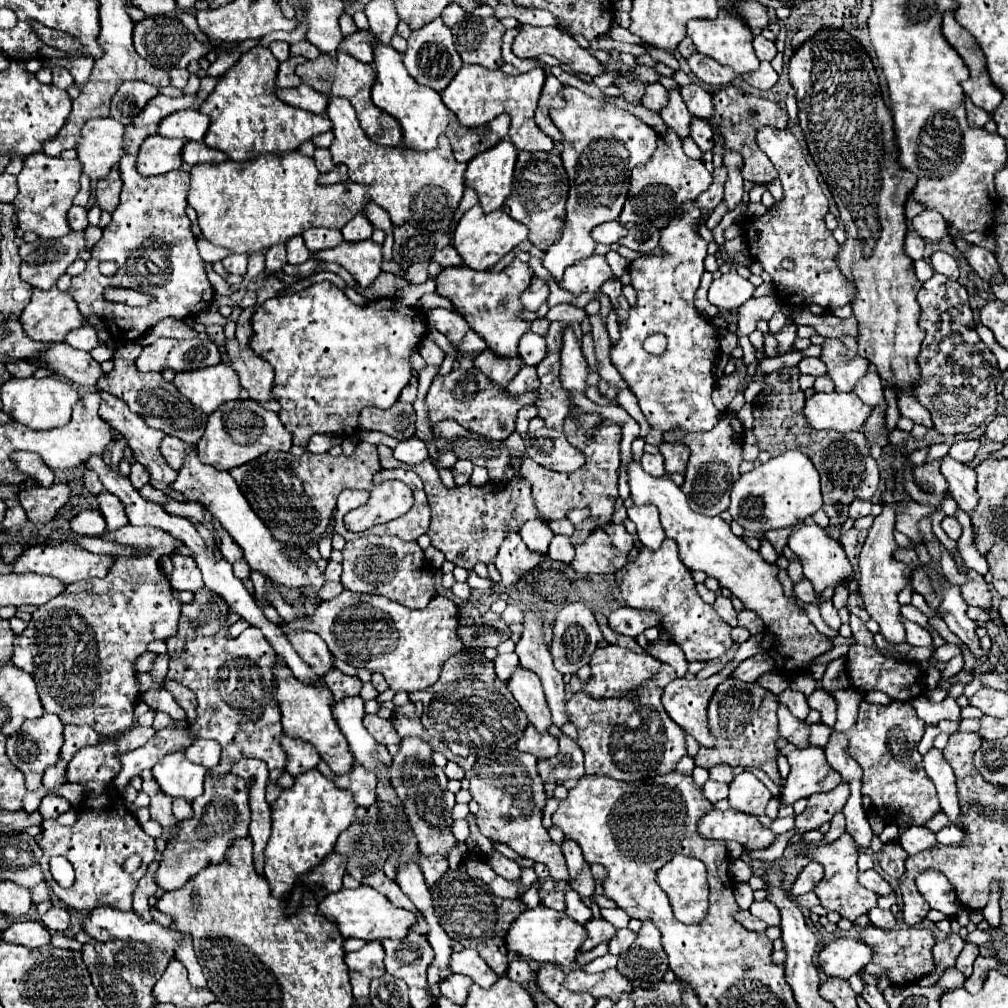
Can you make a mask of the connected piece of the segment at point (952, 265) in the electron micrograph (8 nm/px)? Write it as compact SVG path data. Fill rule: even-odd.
M932 254L930 264L932 264L934 272L938 272L938 274L944 274L944 276L954 278L954 280L958 278L958 264L956 264L956 260L952 256L948 256L948 254Z

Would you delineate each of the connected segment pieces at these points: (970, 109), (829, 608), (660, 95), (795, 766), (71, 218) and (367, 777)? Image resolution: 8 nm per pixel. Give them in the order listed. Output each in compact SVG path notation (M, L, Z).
M966 98L966 114L968 114L968 124L972 126L972 128L984 128L984 124L990 120L990 114L986 112L986 110L980 110L980 108L976 108L974 104L972 104L972 100L968 100Z
M826 600L826 602L820 602L818 606L820 606L820 612L822 612L822 618L824 618L824 622L826 622L826 624L828 624L830 628L838 630L842 622L840 622L840 616L838 616L838 610L834 608L832 600Z
M648 84L648 90L642 98L642 104L652 112L660 112L668 104L668 92L664 90L662 84Z
M810 746L792 750L788 756L790 774L780 794L782 804L794 804L796 800L810 798L812 794L830 792L840 784L840 776L828 766L824 750Z
M72 206L68 210L68 222L72 230L86 230L88 226L88 218L86 218L86 208L82 206Z
M354 762L350 772L342 774L342 776L332 776L332 782L340 788L352 790L352 796L356 798L358 806L370 806L372 802L376 802L376 794L374 794L376 776L374 776L374 772L368 772L358 762Z

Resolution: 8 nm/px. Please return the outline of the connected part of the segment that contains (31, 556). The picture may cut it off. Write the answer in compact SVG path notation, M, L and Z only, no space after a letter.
M64 540L60 542L60 546L34 546L28 548L20 560L14 566L16 574L22 572L36 572L36 574L44 574L44 576L54 576L60 578L64 584L72 584L84 578L104 578L108 574L108 570L114 564L114 556L106 556L106 554L92 554L88 550L84 550L82 546L78 546L72 540Z

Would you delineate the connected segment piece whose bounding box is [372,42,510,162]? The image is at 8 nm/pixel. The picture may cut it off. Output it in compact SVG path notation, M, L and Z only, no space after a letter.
M376 42L374 68L376 68L376 84L372 88L372 100L380 110L384 110L386 114L394 116L400 122L402 140L404 140L406 148L432 150L432 148L436 148L436 138L444 134L454 144L454 158L458 162L470 162L476 154L496 146L496 142L500 142L508 136L508 128L510 128L508 114L500 114L492 120L490 134L488 134L488 126L480 126L478 130L460 126L458 118L444 106L438 92L414 82L414 78L406 72L406 68L402 64L402 56L396 50L392 50L392 46Z

